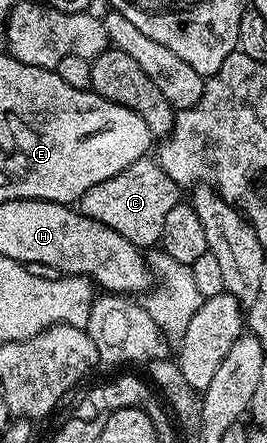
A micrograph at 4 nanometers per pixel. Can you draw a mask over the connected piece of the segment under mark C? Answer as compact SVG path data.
M146 156L123 168L123 172L111 176L111 180L103 180L103 184L95 184L95 188L87 188L79 200L79 210L91 220L119 232L120 236L125 236L137 247L156 247L161 241L167 212L171 212L171 208L175 208L182 198L182 191L175 180L163 172L156 160Z

